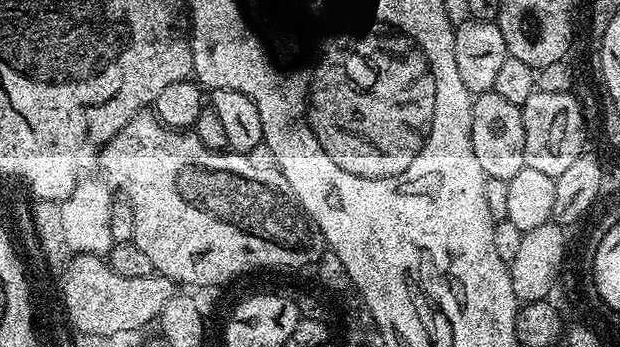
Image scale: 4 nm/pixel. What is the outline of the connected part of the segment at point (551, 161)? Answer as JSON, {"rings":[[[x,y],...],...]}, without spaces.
{"rings":[[[535,89],[521,108],[526,166],[539,173],[548,173],[548,177],[553,179],[570,168],[576,157],[584,154],[585,147],[582,146],[586,143],[586,119],[582,116],[582,107],[576,96],[574,93],[544,93]]]}

